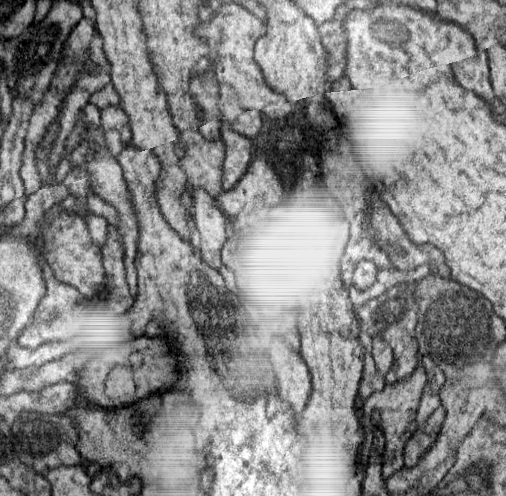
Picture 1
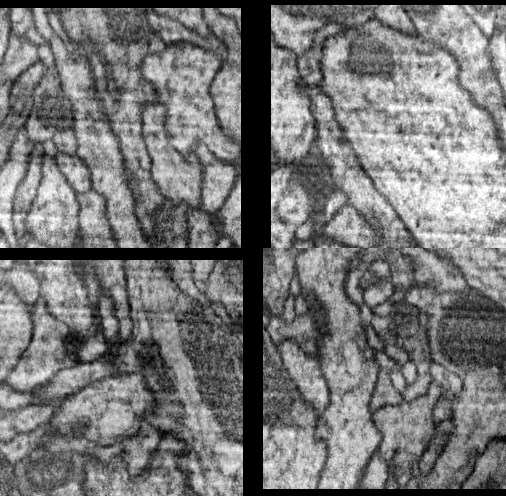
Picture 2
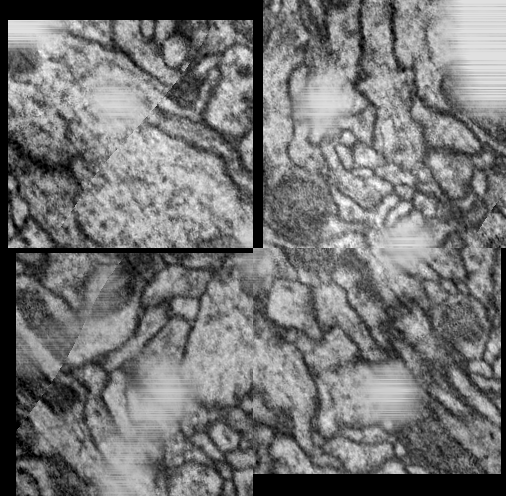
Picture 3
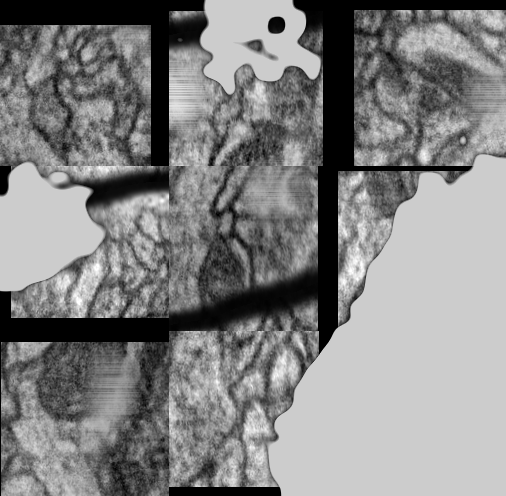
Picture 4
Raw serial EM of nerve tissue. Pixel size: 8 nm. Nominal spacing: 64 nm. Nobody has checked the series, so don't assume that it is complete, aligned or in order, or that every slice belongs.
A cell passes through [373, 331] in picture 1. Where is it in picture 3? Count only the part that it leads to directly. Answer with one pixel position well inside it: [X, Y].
[367, 191]

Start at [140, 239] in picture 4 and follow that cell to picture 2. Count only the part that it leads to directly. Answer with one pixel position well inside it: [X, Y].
[344, 170]

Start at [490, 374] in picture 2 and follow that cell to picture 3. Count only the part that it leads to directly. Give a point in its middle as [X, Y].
[298, 204]

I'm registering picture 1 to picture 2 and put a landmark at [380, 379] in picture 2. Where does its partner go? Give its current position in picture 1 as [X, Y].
[365, 370]

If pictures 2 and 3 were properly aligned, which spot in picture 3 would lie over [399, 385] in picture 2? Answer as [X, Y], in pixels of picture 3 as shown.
[351, 137]

